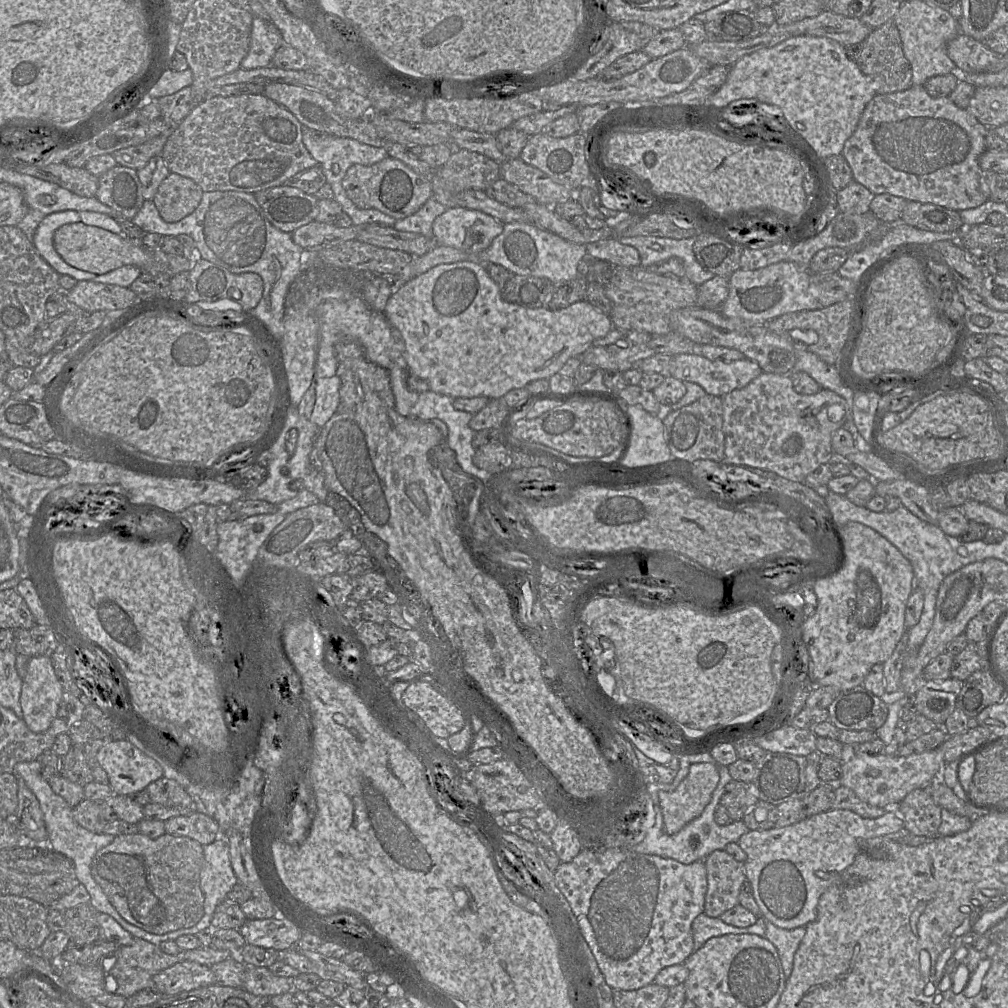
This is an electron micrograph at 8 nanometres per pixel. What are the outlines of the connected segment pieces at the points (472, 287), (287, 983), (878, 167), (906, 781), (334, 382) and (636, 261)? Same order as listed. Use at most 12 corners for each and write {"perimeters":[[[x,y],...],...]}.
{"perimeters":[[[437,265],[384,315],[407,371],[454,399],[549,379],[613,329],[587,300],[503,300]],[[247,967],[243,988],[269,998],[293,992],[292,979]],[[924,86],[876,94],[842,155],[875,195],[990,199],[988,129]],[[941,746],[909,756],[853,754],[840,784],[893,809],[940,778]],[[338,376],[316,379],[310,421],[322,428],[339,405]],[[616,237],[586,244],[591,260],[641,265],[638,250]]]}

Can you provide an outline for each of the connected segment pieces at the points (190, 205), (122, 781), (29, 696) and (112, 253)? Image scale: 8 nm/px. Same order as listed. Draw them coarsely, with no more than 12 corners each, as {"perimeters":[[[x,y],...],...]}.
{"perimeters":[[[170,172],[152,201],[174,223],[198,207],[203,192]],[[127,739],[97,753],[115,795],[134,796],[164,777]],[[49,655],[30,657],[20,705],[44,733],[64,694]],[[75,222],[53,237],[77,269],[106,274],[153,269],[141,239]]]}

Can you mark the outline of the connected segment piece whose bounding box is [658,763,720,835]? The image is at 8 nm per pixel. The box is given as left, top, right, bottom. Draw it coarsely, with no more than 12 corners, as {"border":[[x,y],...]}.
{"border":[[693,763],[674,791],[660,791],[664,832],[701,815],[720,780]]}

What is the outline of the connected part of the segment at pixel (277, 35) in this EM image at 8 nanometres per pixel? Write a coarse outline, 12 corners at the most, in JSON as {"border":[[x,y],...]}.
{"border":[[254,17],[241,68],[269,67],[283,38],[269,20]]}

